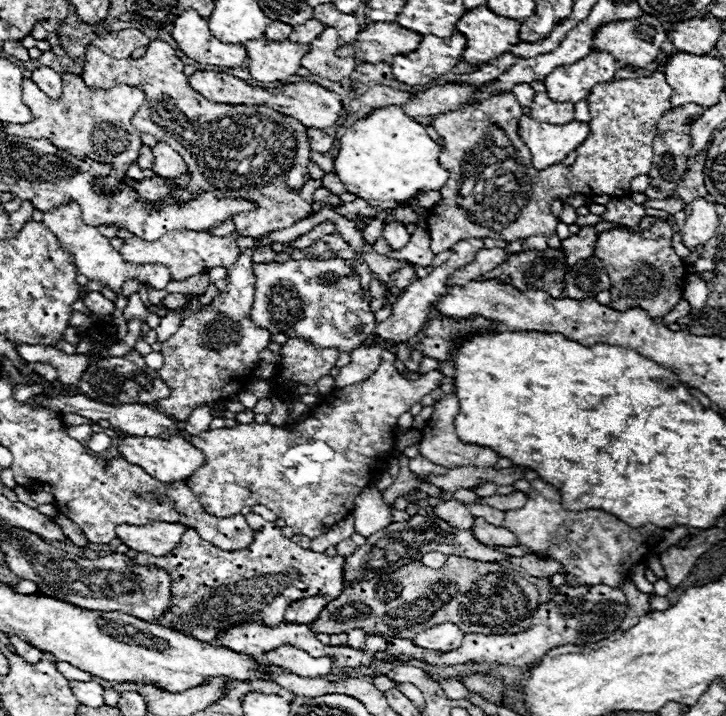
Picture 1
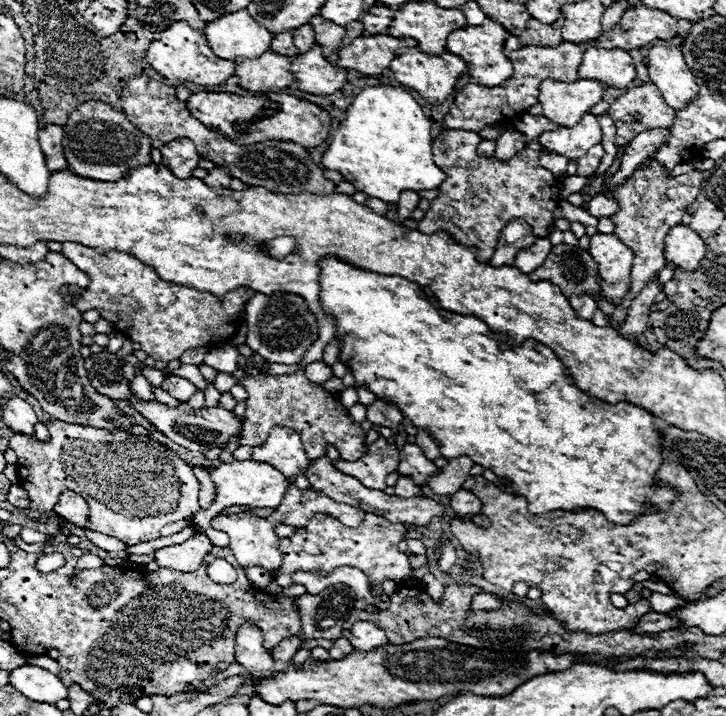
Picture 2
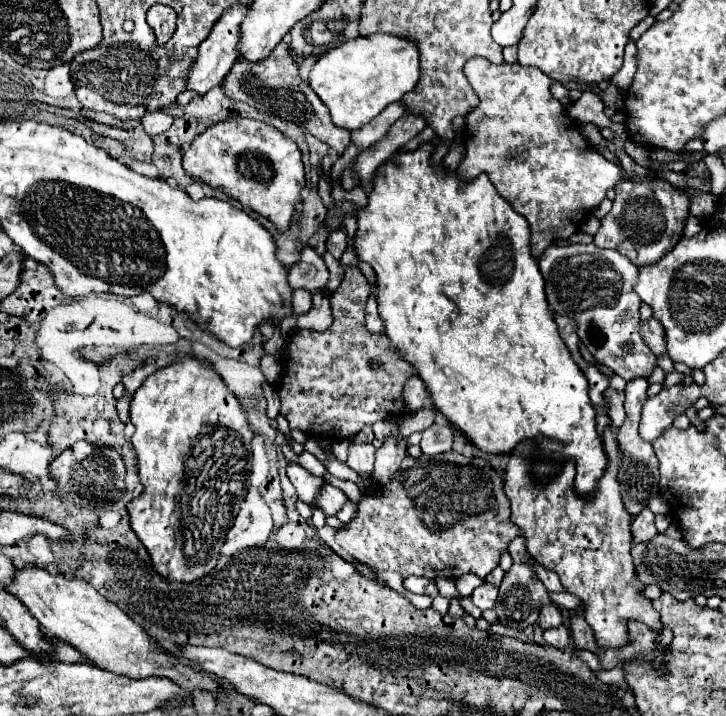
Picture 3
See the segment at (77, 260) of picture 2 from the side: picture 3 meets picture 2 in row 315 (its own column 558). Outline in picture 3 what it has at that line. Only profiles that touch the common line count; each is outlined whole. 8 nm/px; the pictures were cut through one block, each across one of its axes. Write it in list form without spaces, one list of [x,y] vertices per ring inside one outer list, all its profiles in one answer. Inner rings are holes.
[[[476,56],[466,64],[464,74],[478,94],[480,104],[466,116],[466,156],[460,162],[456,174],[470,180],[480,172],[486,172],[496,190],[512,204],[512,208],[528,218],[532,228],[530,252],[534,258],[540,258],[548,246],[560,238],[570,238],[578,230],[580,220],[584,220],[606,198],[606,190],[620,180],[622,170],[618,164],[610,162],[590,146],[580,126],[552,96],[550,88],[554,80],[542,70],[508,62],[492,64],[490,60]]]

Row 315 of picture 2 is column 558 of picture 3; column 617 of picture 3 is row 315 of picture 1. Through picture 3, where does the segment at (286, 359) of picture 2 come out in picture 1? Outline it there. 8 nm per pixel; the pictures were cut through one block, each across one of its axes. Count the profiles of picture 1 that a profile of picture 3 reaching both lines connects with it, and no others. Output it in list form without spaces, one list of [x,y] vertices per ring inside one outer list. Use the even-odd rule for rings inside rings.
[[[342,258],[332,260],[286,260],[282,264],[254,264],[254,304],[252,322],[268,328],[272,334],[286,334],[288,338],[302,338],[318,348],[336,348],[338,352],[352,352],[364,344],[376,328],[370,304],[362,300],[360,276],[354,274]]]

